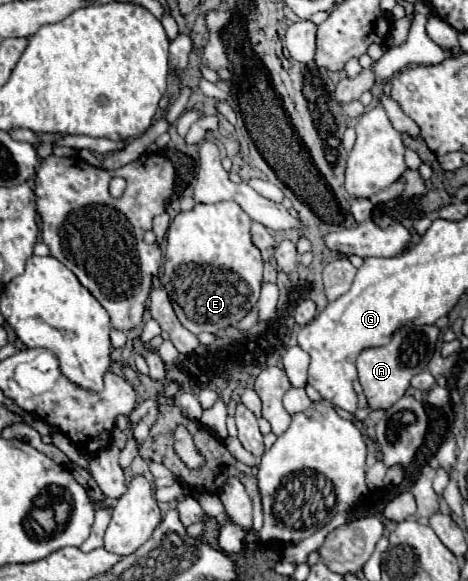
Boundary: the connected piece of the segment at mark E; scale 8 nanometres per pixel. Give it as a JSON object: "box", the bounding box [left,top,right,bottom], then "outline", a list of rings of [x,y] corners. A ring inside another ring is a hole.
{"box":[162,201,262,333],"outline":[[[222,201],[214,205],[196,205],[192,211],[178,213],[170,223],[166,235],[166,251],[164,251],[164,277],[162,285],[170,295],[172,307],[180,323],[192,333],[220,333],[226,327],[236,327],[236,323],[246,317],[258,303],[260,285],[262,285],[262,255],[260,249],[252,243],[250,237],[250,217],[242,211],[242,207],[234,201]]]}

